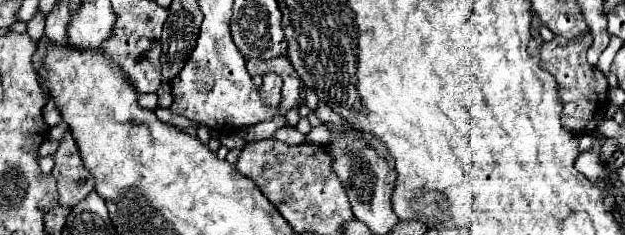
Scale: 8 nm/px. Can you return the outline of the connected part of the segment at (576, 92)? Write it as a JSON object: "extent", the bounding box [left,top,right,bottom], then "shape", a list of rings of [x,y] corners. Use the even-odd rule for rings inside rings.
{"extent":[539,32,608,134],"shape":[[[584,32],[572,40],[554,36],[550,42],[539,46],[540,64],[546,68],[558,82],[558,94],[562,100],[562,124],[576,134],[588,134],[598,128],[600,120],[608,108],[608,82],[606,76],[586,62],[586,52],[592,44],[592,34]]]}

